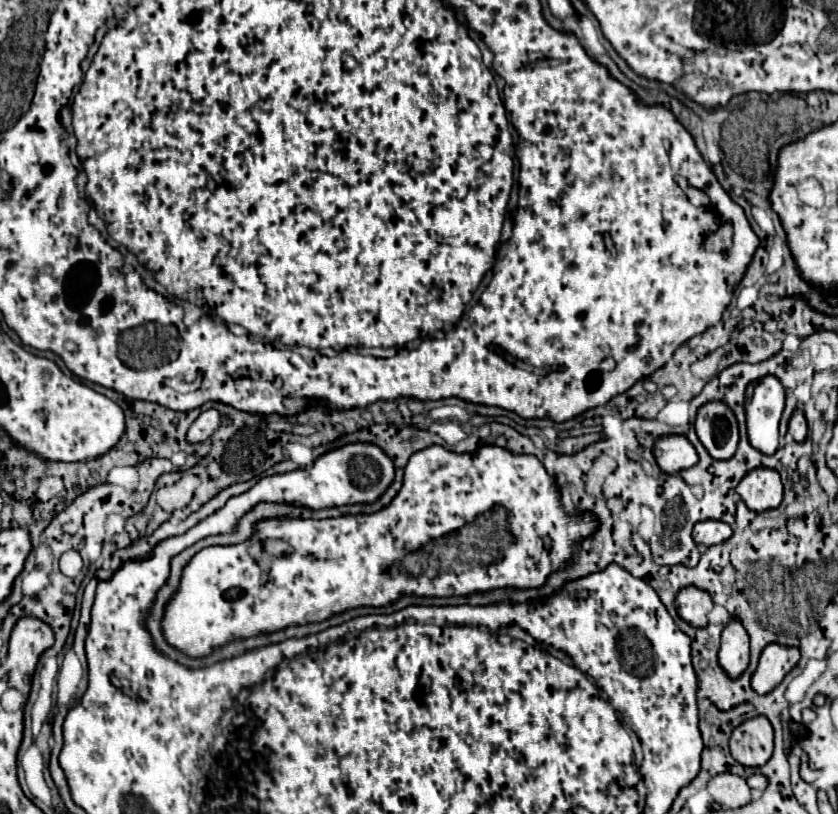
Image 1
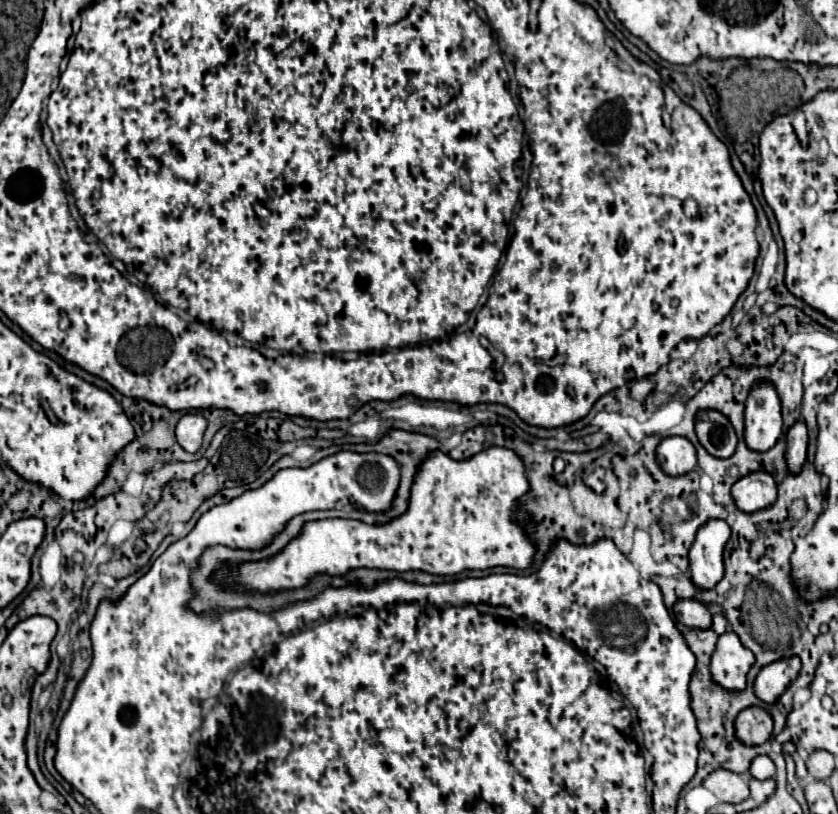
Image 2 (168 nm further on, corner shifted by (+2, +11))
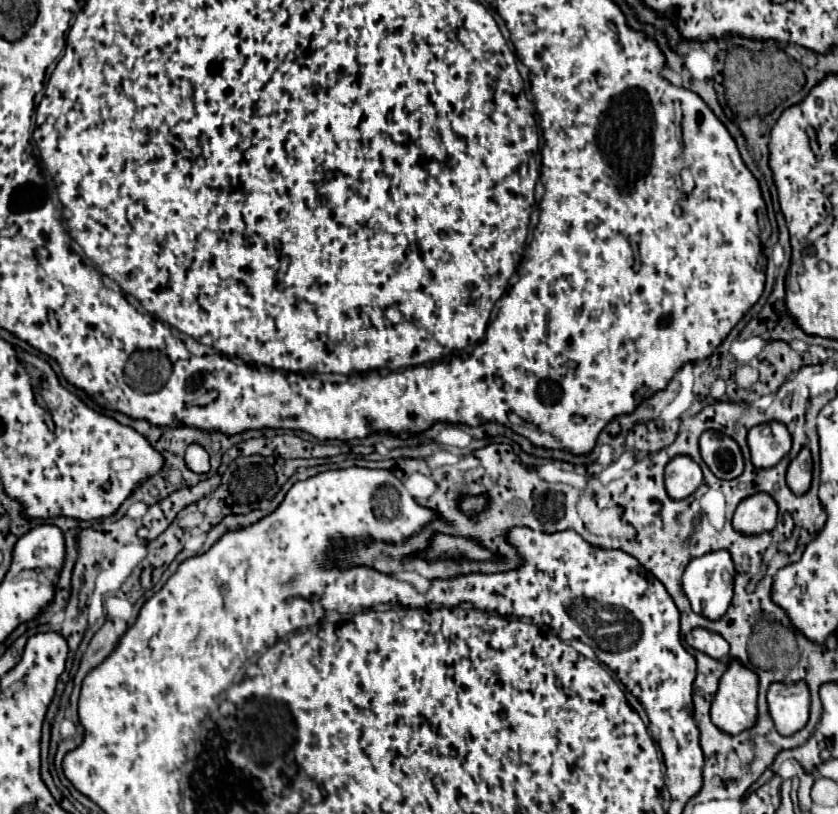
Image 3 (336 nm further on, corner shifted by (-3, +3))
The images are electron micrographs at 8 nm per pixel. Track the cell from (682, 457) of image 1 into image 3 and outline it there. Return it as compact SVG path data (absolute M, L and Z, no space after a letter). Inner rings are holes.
M689 455L673 457L665 467L665 487L669 497L685 499L703 483L701 467Z

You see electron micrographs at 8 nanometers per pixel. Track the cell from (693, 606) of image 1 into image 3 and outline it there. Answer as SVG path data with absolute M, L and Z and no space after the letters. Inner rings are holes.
M695 627L691 629L689 635L685 635L685 641L697 649L707 653L713 659L723 659L729 655L729 643L715 631L709 631L705 627Z

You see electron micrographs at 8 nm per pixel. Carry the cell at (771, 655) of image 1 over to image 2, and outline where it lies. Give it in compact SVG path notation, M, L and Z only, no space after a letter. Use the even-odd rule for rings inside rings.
M798 657L782 659L772 665L766 665L754 683L754 693L764 701L764 703L776 703L780 695L786 691L786 687L792 683L792 679L798 677L802 665Z

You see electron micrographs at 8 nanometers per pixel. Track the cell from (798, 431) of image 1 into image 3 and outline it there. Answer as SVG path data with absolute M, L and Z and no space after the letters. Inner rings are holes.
M805 445L799 451L799 455L789 463L789 469L787 469L787 485L795 495L803 495L809 489L809 485L811 485L811 469L813 469L811 451Z

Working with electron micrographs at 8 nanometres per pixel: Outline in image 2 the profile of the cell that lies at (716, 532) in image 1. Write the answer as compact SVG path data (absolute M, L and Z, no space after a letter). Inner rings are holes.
M714 519L698 529L698 535L690 549L690 579L692 583L708 591L724 577L724 545L730 539L730 527L726 521Z

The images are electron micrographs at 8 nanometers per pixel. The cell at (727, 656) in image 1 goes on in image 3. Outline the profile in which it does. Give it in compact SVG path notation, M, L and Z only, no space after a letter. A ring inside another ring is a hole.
M731 659L711 705L711 719L725 733L749 729L757 717L759 677L739 659Z

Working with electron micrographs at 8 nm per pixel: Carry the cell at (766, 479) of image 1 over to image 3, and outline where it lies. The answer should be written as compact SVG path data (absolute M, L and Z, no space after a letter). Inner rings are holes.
M755 493L743 499L733 515L733 527L747 535L773 529L775 523L777 523L777 503L769 493Z

